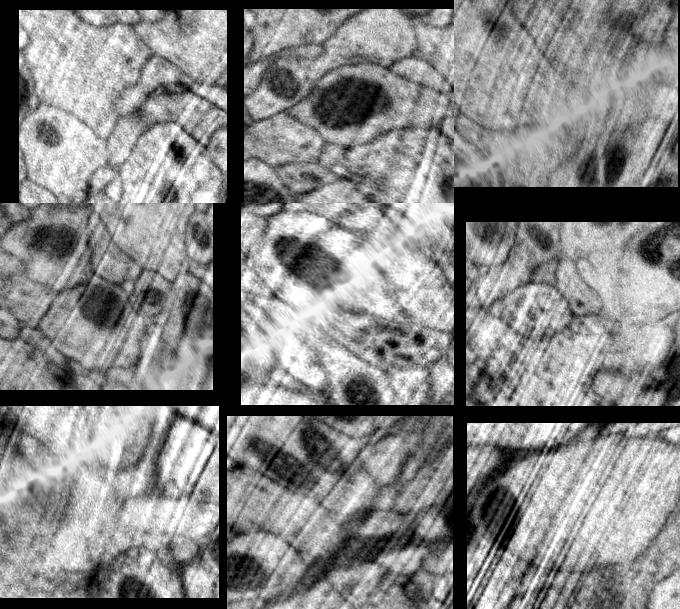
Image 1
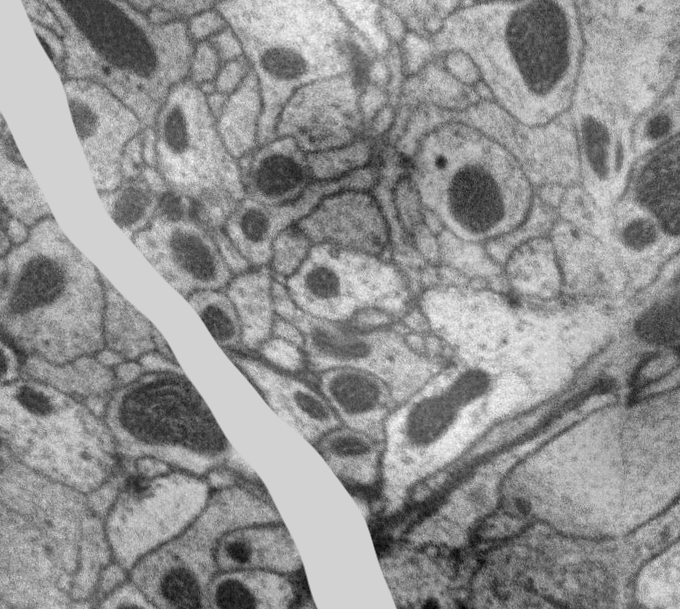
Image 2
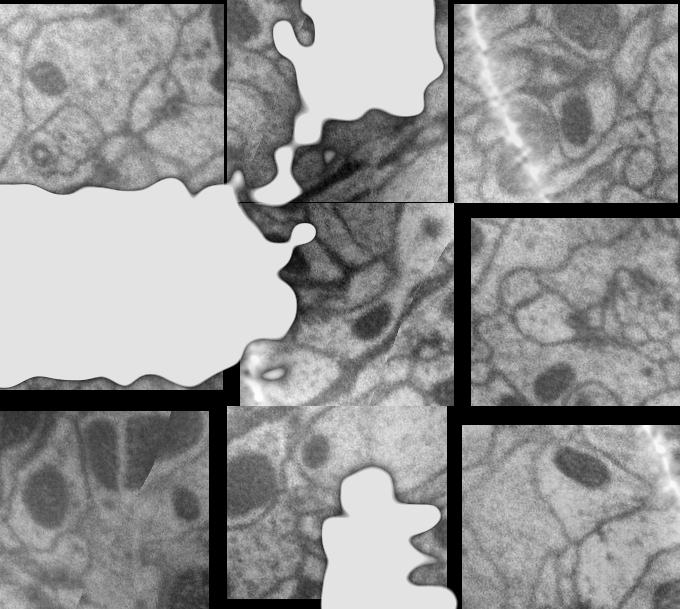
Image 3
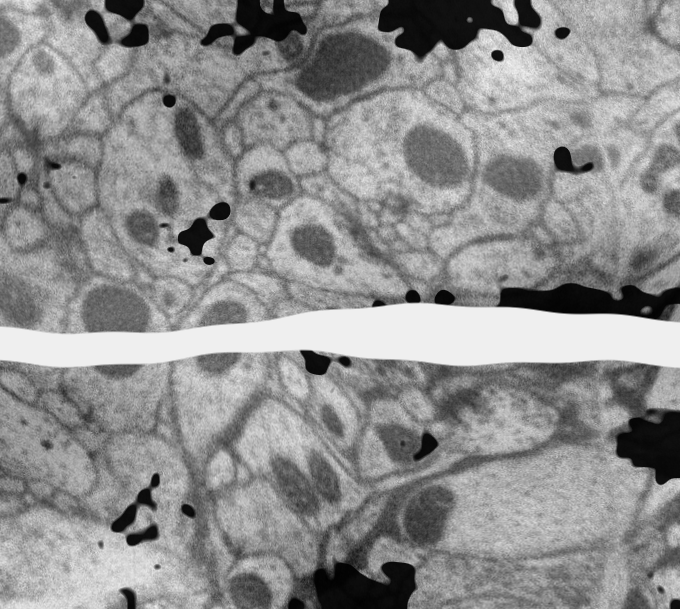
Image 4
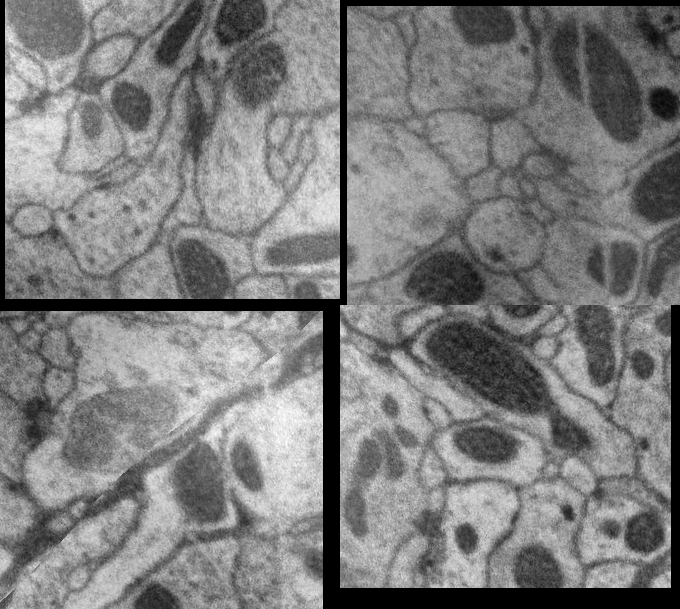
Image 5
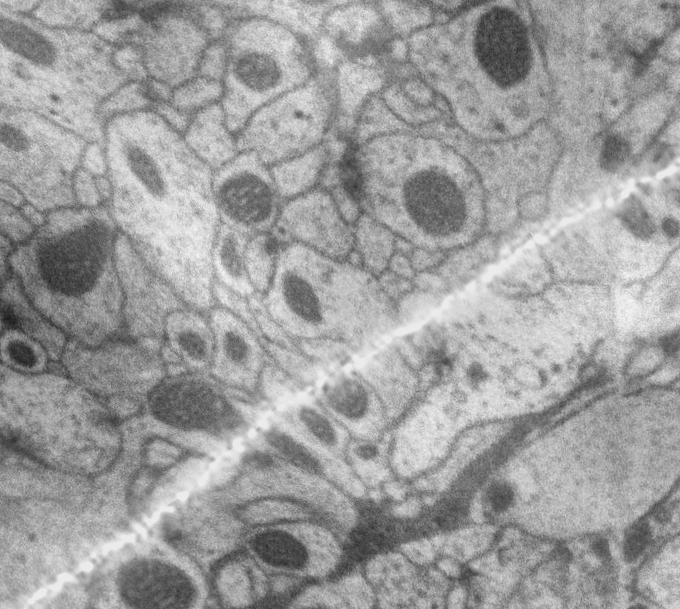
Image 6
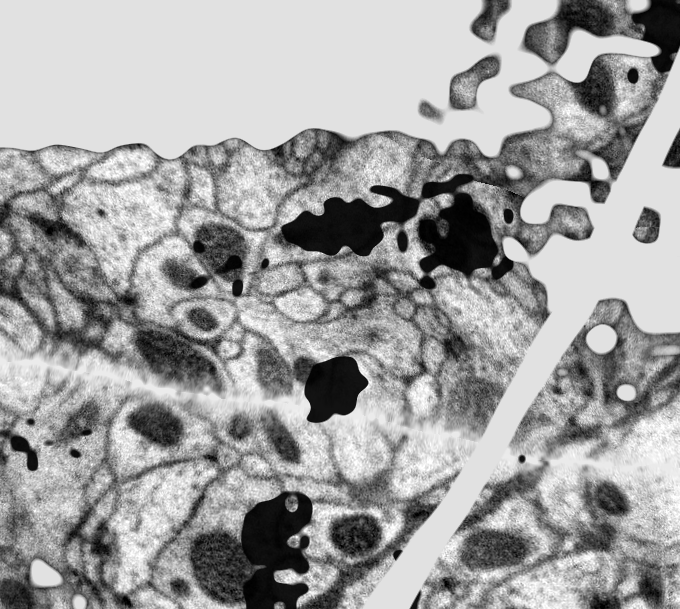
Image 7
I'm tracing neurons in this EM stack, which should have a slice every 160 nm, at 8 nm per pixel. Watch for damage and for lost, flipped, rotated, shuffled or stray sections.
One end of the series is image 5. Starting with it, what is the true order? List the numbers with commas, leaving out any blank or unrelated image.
5, 7, 3, 2, 6, 1, 4

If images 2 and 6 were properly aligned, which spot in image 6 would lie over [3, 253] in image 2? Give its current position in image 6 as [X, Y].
[25, 244]

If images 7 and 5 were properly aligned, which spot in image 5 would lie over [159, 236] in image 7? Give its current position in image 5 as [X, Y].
[141, 243]

